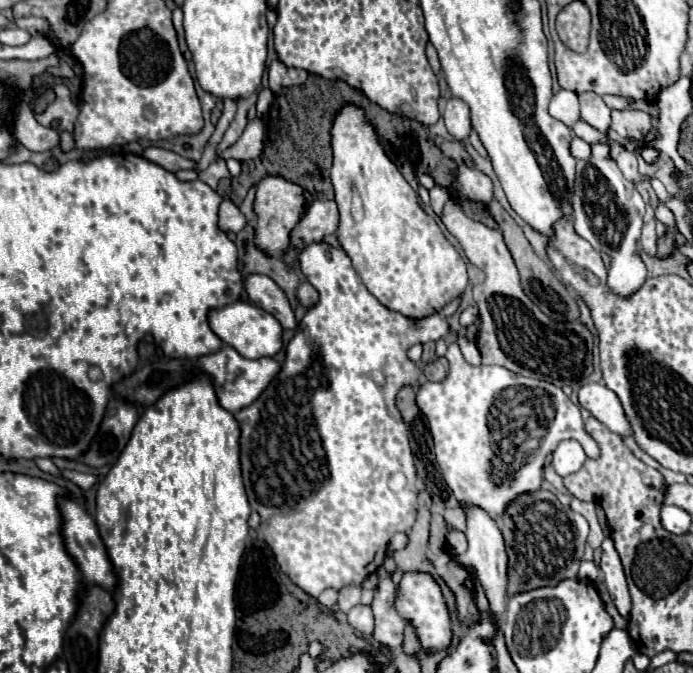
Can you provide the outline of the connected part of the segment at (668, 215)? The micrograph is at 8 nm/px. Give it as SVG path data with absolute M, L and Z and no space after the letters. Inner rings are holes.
M661 204L661 206L657 208L655 216L657 216L659 222L665 224L665 228L675 228L675 216L673 216L673 212L671 212L665 204Z

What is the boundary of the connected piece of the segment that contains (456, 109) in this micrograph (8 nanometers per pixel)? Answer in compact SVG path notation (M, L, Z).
M451 98L447 100L445 104L445 110L443 110L443 118L445 118L445 126L447 126L447 132L459 140L459 142L465 142L469 138L469 132L471 132L471 120L469 120L469 108L463 100L459 98Z

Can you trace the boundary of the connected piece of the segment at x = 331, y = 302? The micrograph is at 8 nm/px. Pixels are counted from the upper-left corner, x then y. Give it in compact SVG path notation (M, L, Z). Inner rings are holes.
M315 242L307 246L305 250L299 252L299 264L307 280L319 290L319 302L305 314L301 320L301 328L297 334L291 338L287 346L287 358L283 362L283 368L279 376L267 386L267 390L247 408L235 412L237 422L241 424L241 468L243 468L243 480L245 480L245 490L247 498L253 510L259 512L261 516L261 534L265 542L269 544L271 552L275 554L275 560L279 568L309 596L317 598L325 588L343 588L343 586L361 586L363 580L373 574L385 560L387 544L389 538L397 532L407 532L417 516L417 486L415 486L415 462L413 462L413 452L409 446L409 432L407 426L395 406L395 394L405 386L405 384L417 384L419 378L419 368L415 362L407 358L407 348L413 344L423 344L427 340L437 342L439 338L445 338L449 334L449 322L441 318L439 314L427 316L423 320L411 320L405 318L399 312L387 310L361 282L359 274L355 272L349 256L341 248L331 248L323 242Z

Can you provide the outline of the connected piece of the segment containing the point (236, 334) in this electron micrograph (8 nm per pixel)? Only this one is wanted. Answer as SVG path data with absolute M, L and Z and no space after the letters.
M233 302L221 310L211 310L209 314L211 330L229 346L233 346L241 356L245 358L263 358L263 356L275 356L283 348L283 326L279 320L265 312L263 308L257 308L249 302Z

